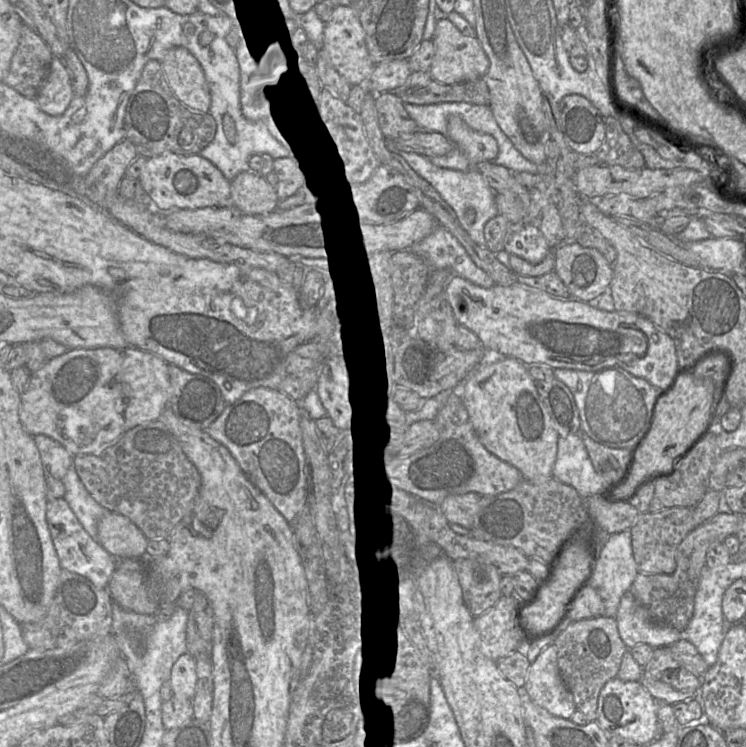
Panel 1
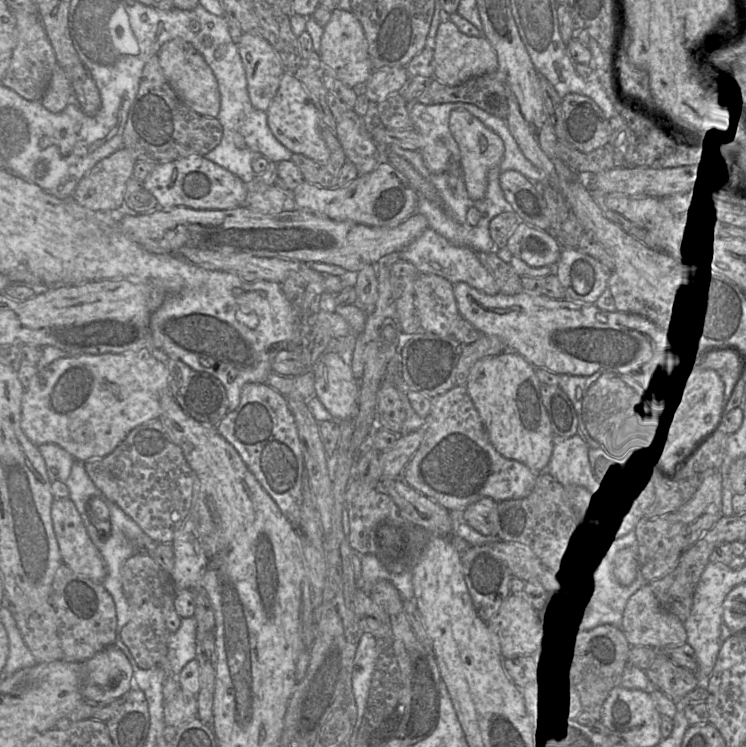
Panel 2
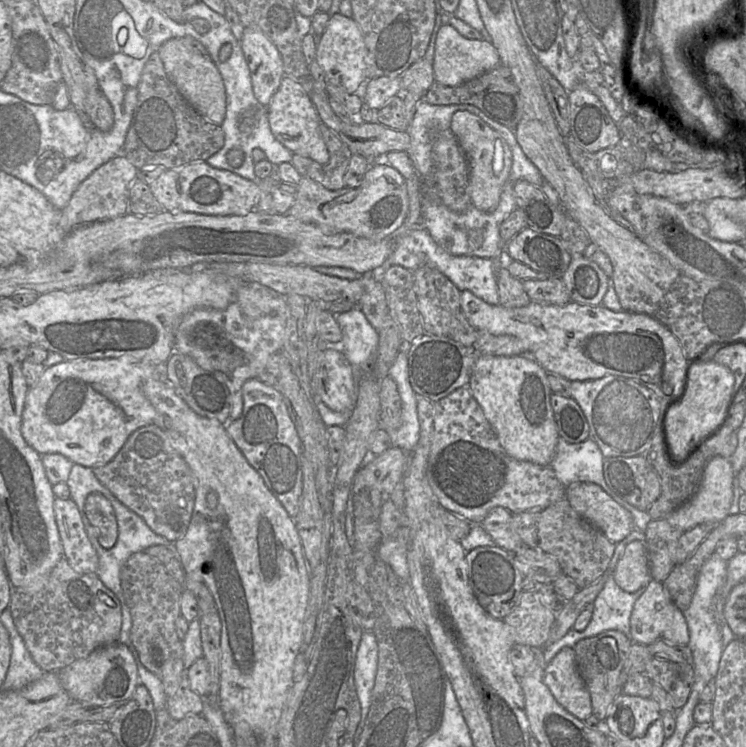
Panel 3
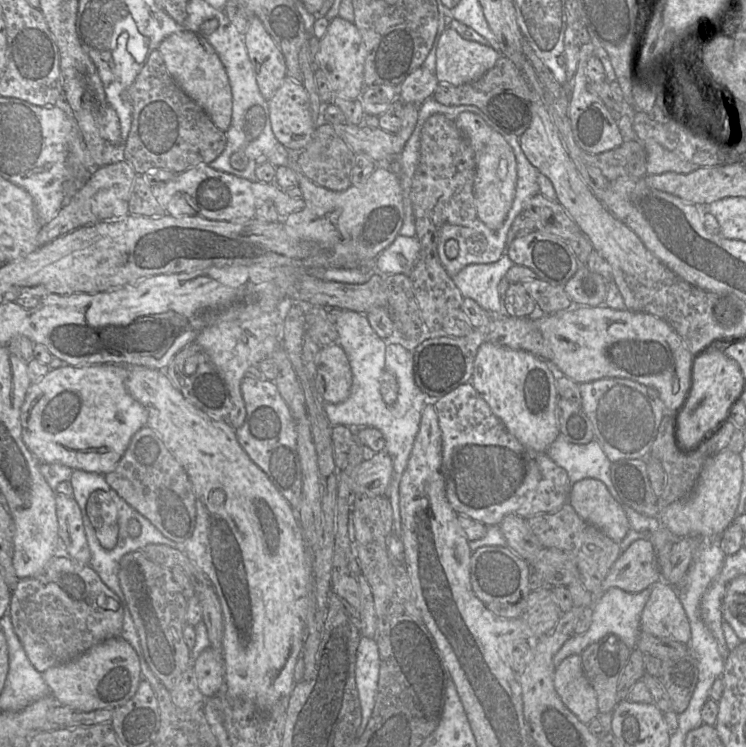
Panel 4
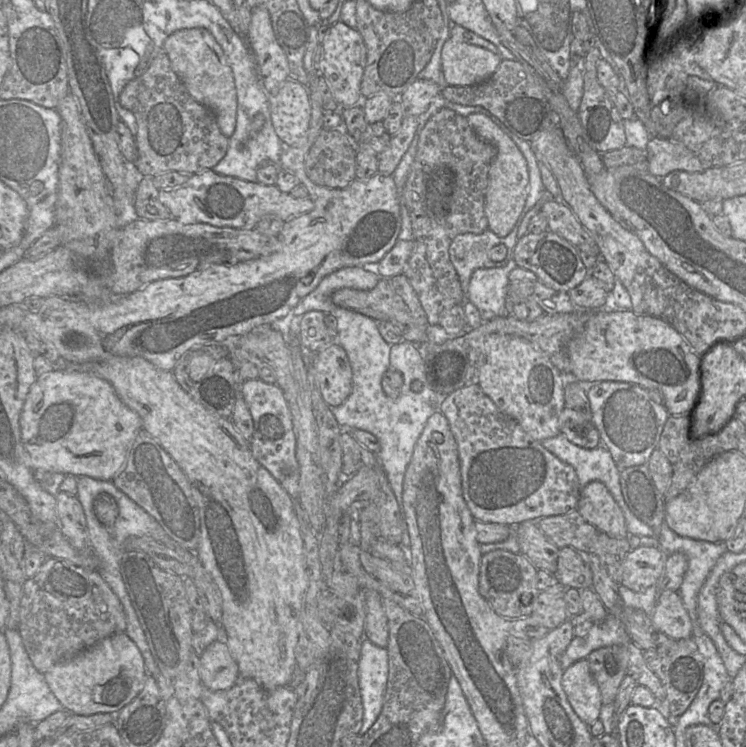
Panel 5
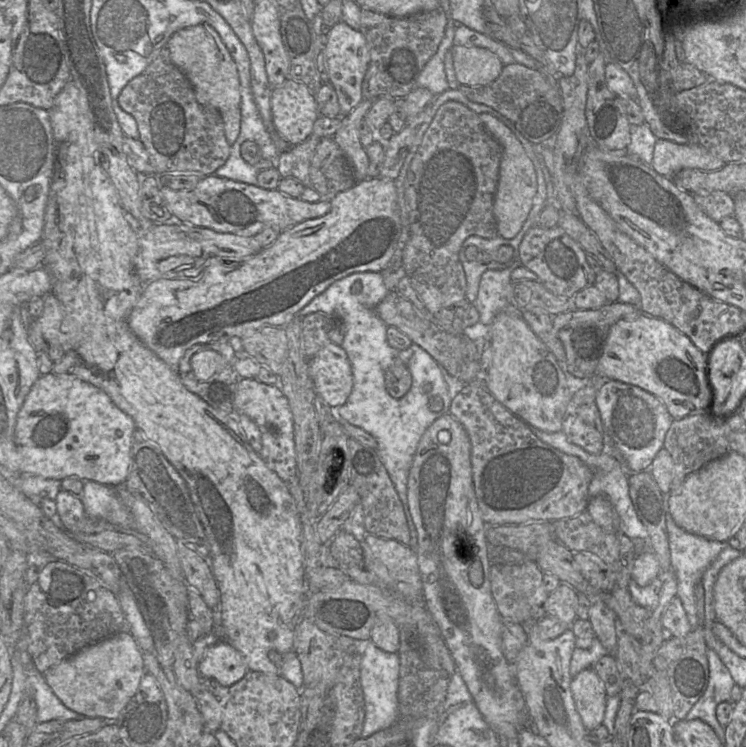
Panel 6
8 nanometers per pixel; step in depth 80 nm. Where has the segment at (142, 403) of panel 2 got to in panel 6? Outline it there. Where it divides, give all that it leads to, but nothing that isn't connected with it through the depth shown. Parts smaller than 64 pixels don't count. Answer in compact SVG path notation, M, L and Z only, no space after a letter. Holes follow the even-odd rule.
M54 373L40 375L27 394L16 419L14 443L21 459L19 472L20 474L37 475L59 481L62 481L66 478L76 478L81 481L95 481L103 485L116 487L125 482L130 472L132 437L135 430L136 425L134 420L128 414L118 408L103 390L74 377L58 376Z

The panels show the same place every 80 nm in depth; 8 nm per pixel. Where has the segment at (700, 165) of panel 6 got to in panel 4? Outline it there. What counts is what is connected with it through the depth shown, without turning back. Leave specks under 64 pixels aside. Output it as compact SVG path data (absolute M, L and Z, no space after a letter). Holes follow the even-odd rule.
M654 140L642 142L647 156L647 174L655 175L666 172L676 172L688 174L700 168L696 164L690 163L677 154L665 149Z

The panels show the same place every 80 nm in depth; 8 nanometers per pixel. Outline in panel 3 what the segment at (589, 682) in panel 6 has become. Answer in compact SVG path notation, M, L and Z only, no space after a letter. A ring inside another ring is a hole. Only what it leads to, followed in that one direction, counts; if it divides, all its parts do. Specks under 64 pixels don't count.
M562 648L544 669L543 681L556 701L577 719L592 715L591 696L581 678L572 648Z

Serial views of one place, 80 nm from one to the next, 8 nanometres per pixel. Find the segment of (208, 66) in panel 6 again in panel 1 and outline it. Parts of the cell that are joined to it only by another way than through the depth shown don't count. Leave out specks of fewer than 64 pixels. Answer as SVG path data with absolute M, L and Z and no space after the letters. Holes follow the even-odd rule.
M185 47L171 48L161 61L175 96L189 109L209 112L211 93L203 68Z

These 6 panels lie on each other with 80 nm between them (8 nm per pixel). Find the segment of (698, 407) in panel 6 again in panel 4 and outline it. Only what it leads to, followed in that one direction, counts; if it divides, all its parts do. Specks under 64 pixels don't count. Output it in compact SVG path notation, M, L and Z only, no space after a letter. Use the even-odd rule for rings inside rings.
M572 305L555 314L540 314L532 318L552 352L552 363L574 382L581 384L603 378L625 378L654 388L663 401L666 411L679 414L691 386L694 355L687 349L676 331L664 320L643 312L614 310L607 306Z

